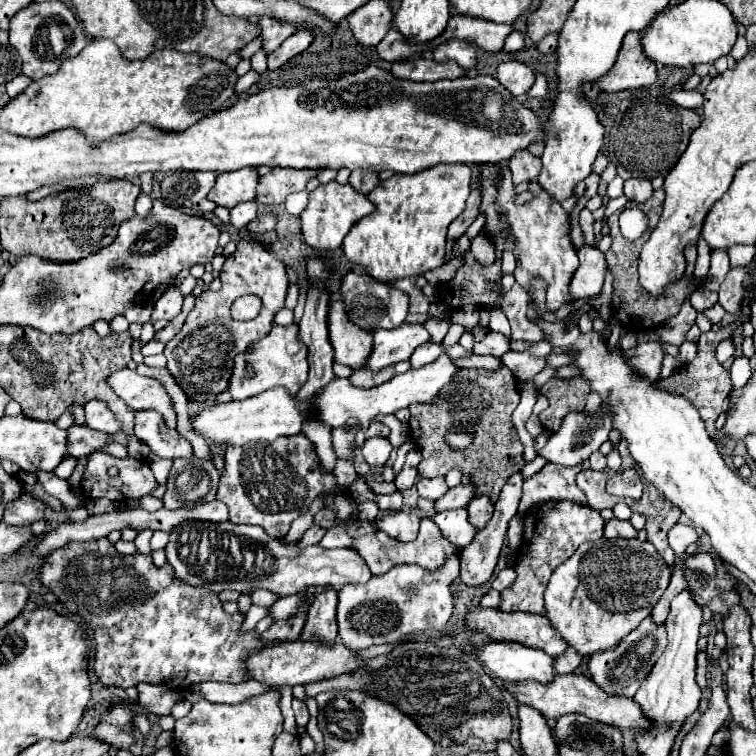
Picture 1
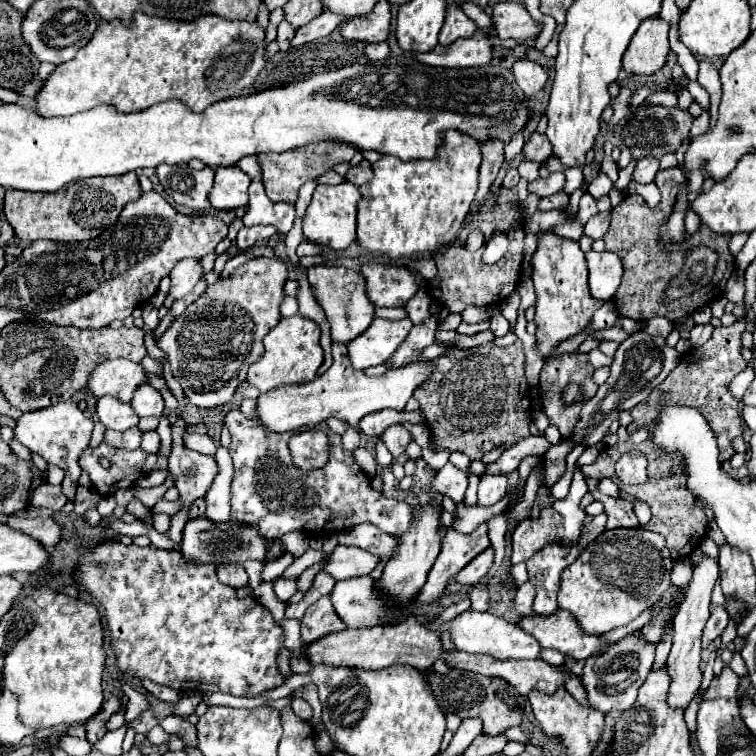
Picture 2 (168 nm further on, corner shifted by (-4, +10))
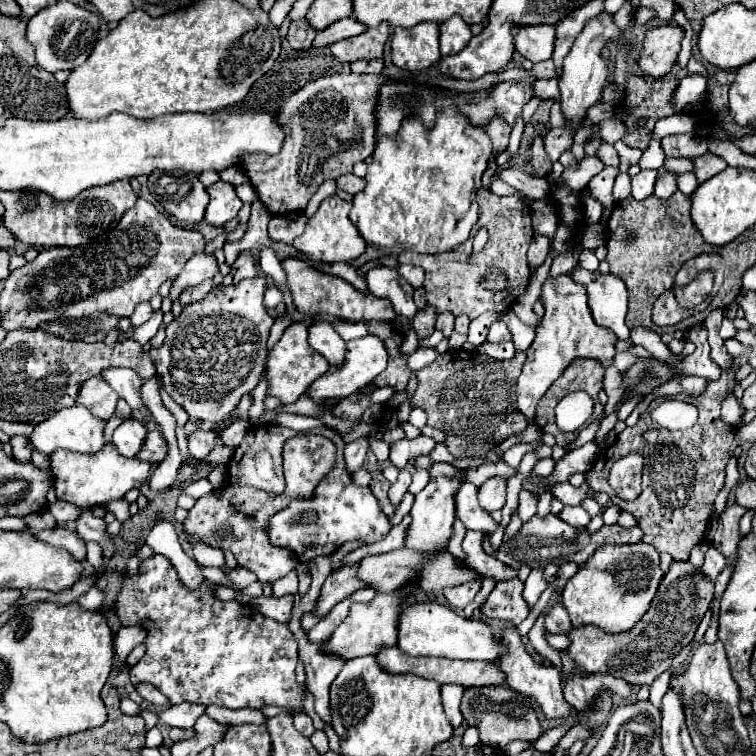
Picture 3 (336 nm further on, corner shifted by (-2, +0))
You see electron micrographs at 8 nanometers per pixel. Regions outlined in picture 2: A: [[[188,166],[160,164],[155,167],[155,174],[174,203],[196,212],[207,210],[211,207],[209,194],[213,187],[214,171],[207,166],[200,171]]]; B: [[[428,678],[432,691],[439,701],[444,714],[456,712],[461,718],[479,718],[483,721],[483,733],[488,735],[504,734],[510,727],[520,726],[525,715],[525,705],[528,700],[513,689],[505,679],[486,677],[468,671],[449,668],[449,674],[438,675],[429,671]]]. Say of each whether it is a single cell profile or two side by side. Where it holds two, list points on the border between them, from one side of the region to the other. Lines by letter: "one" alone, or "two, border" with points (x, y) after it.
A: one
B: one

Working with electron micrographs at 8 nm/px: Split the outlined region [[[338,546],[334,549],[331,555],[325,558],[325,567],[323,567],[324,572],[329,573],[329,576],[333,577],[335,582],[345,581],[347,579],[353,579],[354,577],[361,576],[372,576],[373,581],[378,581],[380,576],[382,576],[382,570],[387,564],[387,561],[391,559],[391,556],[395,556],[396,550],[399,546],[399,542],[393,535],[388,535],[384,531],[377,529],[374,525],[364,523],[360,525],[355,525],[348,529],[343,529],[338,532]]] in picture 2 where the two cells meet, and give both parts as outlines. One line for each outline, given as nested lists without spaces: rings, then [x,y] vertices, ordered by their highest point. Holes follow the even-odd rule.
[[[368,523],[343,529],[338,532],[337,538],[340,545],[355,546],[364,549],[364,552],[372,553],[373,556],[380,556],[377,567],[369,574],[374,582],[380,579],[384,566],[391,559],[391,556],[395,556],[399,546],[396,537],[384,533],[384,531]]]
[[[338,545],[331,555],[325,558],[324,572],[329,573],[335,582],[369,576],[377,567],[380,556],[364,552],[355,546]]]

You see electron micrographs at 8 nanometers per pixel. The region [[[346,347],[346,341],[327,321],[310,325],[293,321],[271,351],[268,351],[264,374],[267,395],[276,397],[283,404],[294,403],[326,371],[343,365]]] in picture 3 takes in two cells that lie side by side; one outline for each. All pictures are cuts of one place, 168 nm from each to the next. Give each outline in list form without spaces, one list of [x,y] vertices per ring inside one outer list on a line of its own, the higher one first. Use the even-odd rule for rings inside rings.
[[[293,321],[271,351],[268,351],[264,374],[267,395],[276,397],[283,404],[294,403],[303,393],[307,393],[316,379],[330,369],[328,360],[310,347],[308,339],[309,325]]]
[[[327,321],[310,323],[308,342],[314,351],[328,360],[330,369],[343,365],[347,343]]]

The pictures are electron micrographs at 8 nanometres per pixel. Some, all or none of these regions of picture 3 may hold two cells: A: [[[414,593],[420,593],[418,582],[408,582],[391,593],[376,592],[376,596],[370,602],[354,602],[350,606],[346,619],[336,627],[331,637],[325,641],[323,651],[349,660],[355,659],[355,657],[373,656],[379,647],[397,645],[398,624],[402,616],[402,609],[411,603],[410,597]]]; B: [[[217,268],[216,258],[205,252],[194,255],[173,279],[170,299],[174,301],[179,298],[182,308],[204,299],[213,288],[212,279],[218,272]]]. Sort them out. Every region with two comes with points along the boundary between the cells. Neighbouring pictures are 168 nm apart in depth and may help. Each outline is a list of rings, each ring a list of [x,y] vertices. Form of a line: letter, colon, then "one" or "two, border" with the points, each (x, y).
A: one
B: two, border (211, 280), (207, 279), (187, 289), (179, 298)

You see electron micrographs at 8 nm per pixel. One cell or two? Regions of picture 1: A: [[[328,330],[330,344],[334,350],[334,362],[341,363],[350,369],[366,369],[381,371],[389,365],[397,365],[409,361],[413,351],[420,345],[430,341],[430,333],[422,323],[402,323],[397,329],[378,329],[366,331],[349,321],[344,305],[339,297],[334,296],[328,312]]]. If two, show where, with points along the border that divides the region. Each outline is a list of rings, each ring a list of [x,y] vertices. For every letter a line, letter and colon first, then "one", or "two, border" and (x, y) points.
A: two, border (373, 332), (372, 348), (367, 358), (368, 367)

